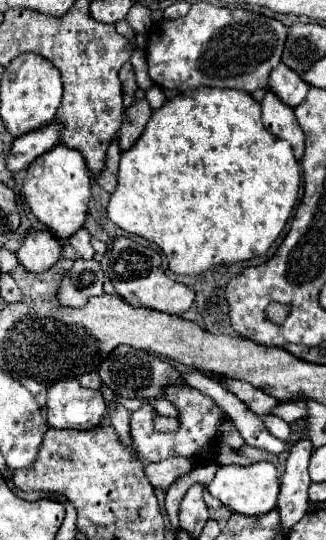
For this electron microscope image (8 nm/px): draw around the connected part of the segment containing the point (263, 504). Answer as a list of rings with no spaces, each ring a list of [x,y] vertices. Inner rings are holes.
[[[254,462],[250,466],[236,466],[236,464],[220,466],[214,480],[206,488],[214,498],[218,498],[232,512],[254,516],[254,514],[270,512],[270,508],[276,506],[280,482],[278,482],[278,472],[276,472],[274,464],[270,464],[270,462]]]

